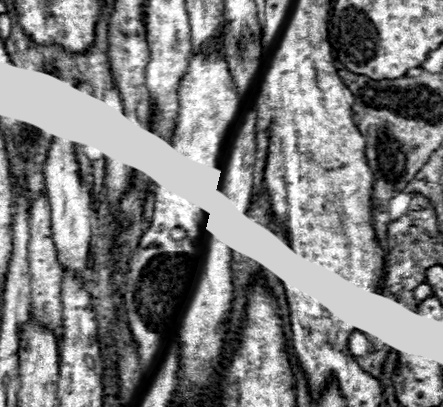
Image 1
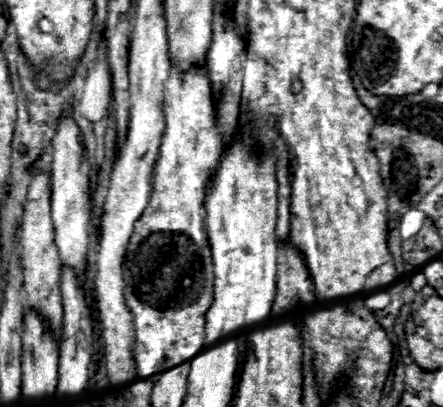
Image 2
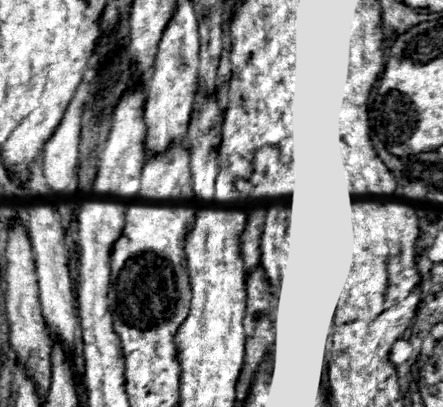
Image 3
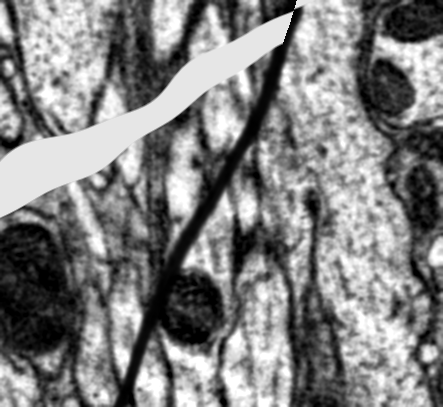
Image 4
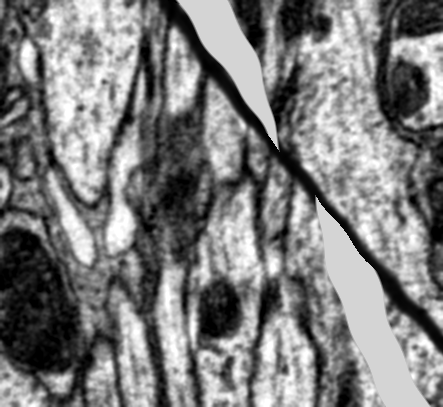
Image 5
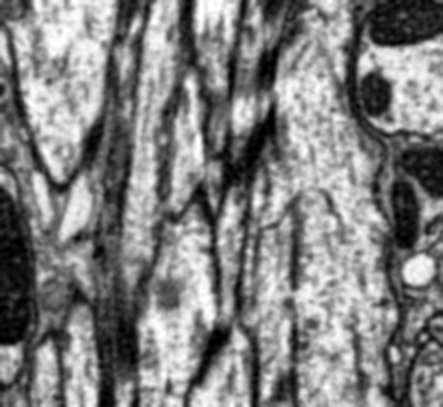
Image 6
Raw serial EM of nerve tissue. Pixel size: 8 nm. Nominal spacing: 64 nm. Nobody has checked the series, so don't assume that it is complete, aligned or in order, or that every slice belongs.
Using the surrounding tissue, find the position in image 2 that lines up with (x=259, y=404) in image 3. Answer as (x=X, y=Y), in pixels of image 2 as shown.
(x=268, y=348)

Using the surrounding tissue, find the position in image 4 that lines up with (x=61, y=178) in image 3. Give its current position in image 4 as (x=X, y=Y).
(x=134, y=164)

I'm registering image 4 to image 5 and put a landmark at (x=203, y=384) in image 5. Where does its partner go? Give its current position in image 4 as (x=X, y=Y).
(x=172, y=381)

